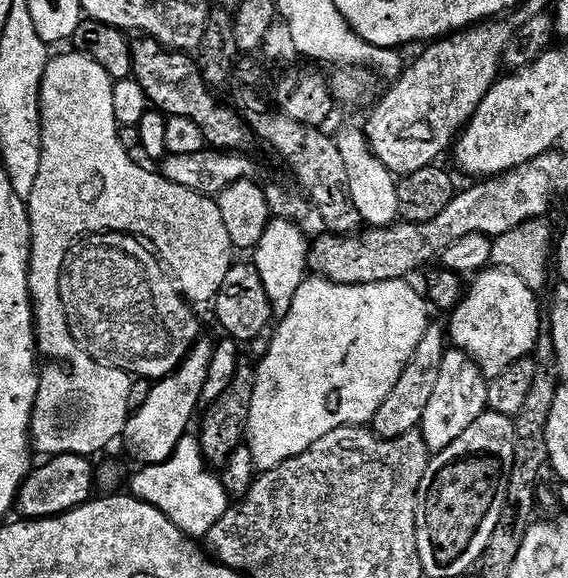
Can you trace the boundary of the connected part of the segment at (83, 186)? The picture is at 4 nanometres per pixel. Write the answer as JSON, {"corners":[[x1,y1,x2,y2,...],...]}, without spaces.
{"corners":[[69,50,69,55,53,54,46,65,40,90,40,124,42,125,42,165,34,180,34,193,26,200,28,220,32,230,32,252,28,262,28,288,32,294,32,318,36,328,36,350,40,368,38,397,32,410,30,443,44,457,53,455,86,455,96,457,112,442,119,440,128,424,130,389,133,376,106,363,100,363,81,347,72,335,66,309,60,296,60,278,64,262,75,243,90,235,119,233,134,235,150,245,174,276,181,295,193,305,211,304,222,280,230,273,234,262,234,248,230,233,222,222,222,209,211,195,194,193,166,181,163,174,147,171,122,147,119,140,120,124,114,117,114,89,116,83,95,61]]}

